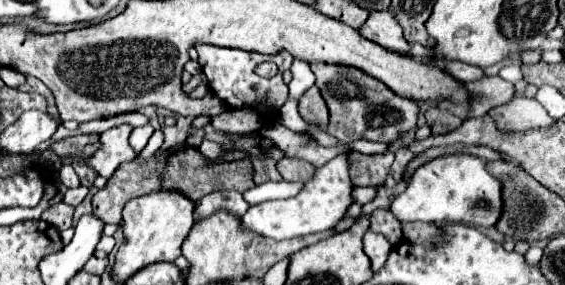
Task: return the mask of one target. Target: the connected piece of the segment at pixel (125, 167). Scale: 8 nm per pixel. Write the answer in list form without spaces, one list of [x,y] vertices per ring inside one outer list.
[[[157,150],[151,158],[147,160],[141,160],[139,154],[129,160],[129,162],[123,162],[121,168],[115,170],[115,174],[109,178],[107,186],[103,190],[99,190],[95,196],[93,196],[93,212],[97,218],[101,218],[103,222],[107,224],[121,224],[123,216],[123,206],[131,200],[131,198],[139,198],[143,194],[151,194],[151,192],[159,192],[163,190],[161,182],[163,182],[163,172],[165,172],[165,166],[167,166],[167,160],[169,160],[171,152],[169,150]]]

